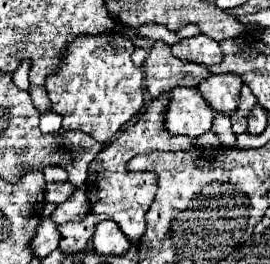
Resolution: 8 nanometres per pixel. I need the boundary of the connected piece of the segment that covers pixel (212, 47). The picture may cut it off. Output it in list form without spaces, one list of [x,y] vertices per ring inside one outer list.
[[[202,33],[196,37],[190,37],[190,39],[182,39],[180,43],[172,45],[172,55],[182,61],[198,63],[198,65],[206,65],[206,67],[212,67],[222,61],[222,51],[220,51],[218,41],[214,41]]]

